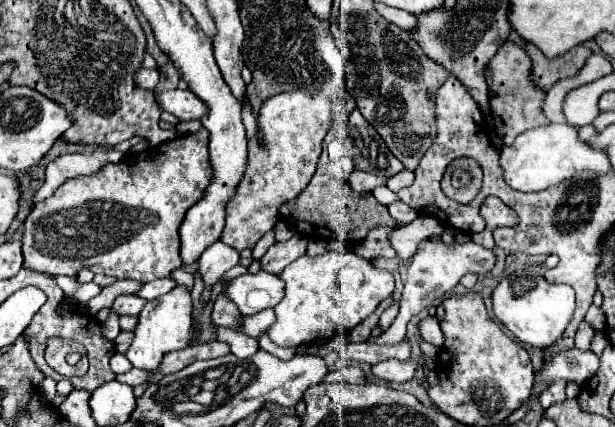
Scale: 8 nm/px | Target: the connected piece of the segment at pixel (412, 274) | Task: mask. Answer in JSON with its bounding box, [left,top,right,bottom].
[371,239,495,343]

